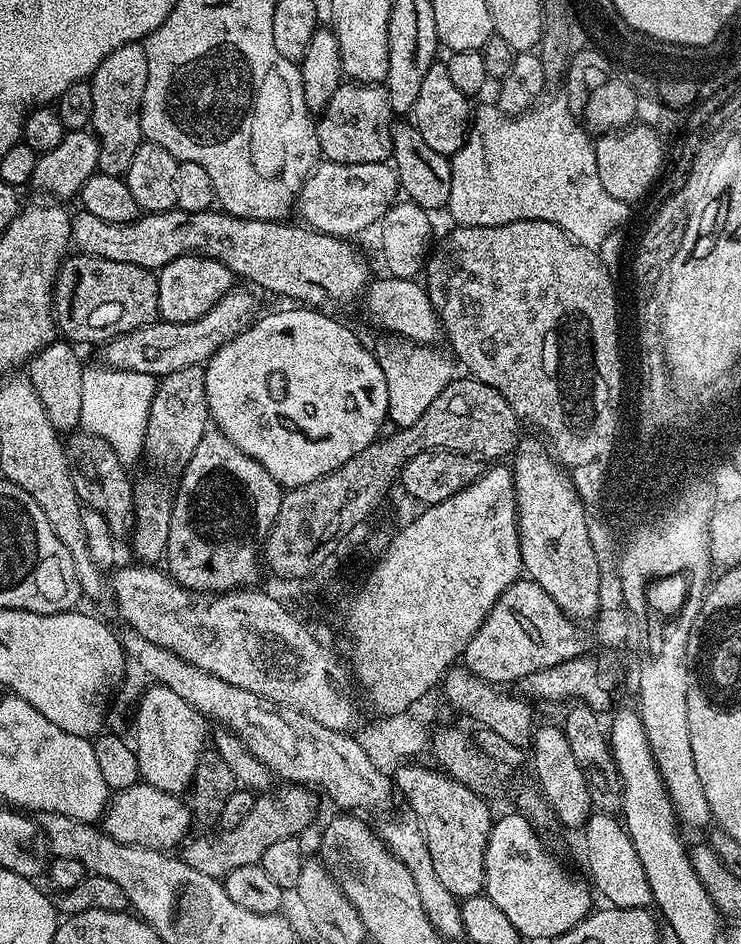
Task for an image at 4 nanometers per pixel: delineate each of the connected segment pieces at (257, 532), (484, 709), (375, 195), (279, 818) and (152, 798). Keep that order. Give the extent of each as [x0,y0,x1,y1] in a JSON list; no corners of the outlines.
[[166,430,282,594],[442,666,534,749],[299,159,400,238],[182,786,317,878],[102,782,194,850]]

